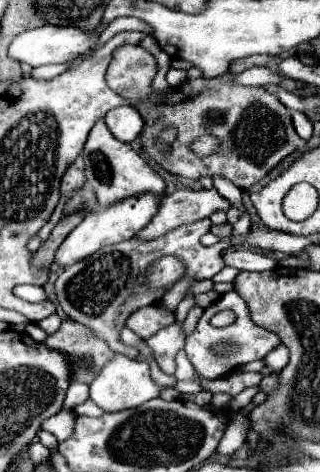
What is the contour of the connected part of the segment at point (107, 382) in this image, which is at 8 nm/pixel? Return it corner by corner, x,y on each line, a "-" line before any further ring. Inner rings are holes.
115,355
99,373
99,377
95,377
95,381
91,383
91,401
95,405
99,405
105,413
115,413
115,411
125,411
125,409
135,409
139,405
143,405
149,399
159,397
159,393
165,387
157,385
151,379
149,373
149,365
145,361
135,361
123,355

